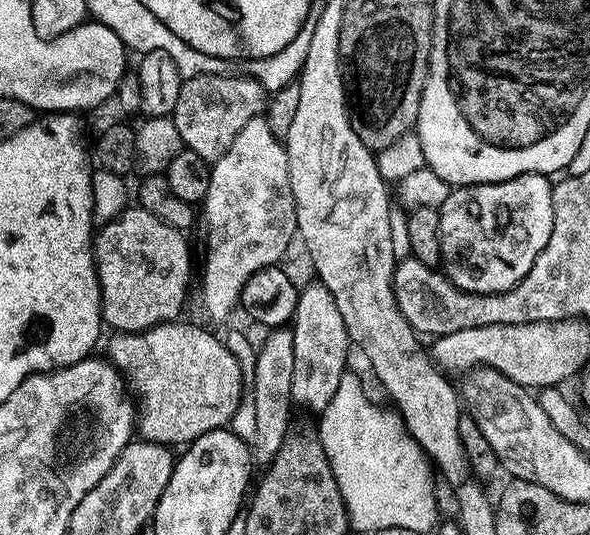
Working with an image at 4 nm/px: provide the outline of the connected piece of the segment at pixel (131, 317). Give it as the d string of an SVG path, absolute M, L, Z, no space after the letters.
M140 207L126 208L121 216L116 217L109 224L100 226L93 243L93 261L97 265L97 278L101 288L101 319L106 326L109 325L117 333L145 333L157 325L173 323L178 320L181 308L185 305L185 296L189 293L189 245L185 242L186 234L178 229L173 229L167 223L163 223L155 215L151 215L146 209Z

